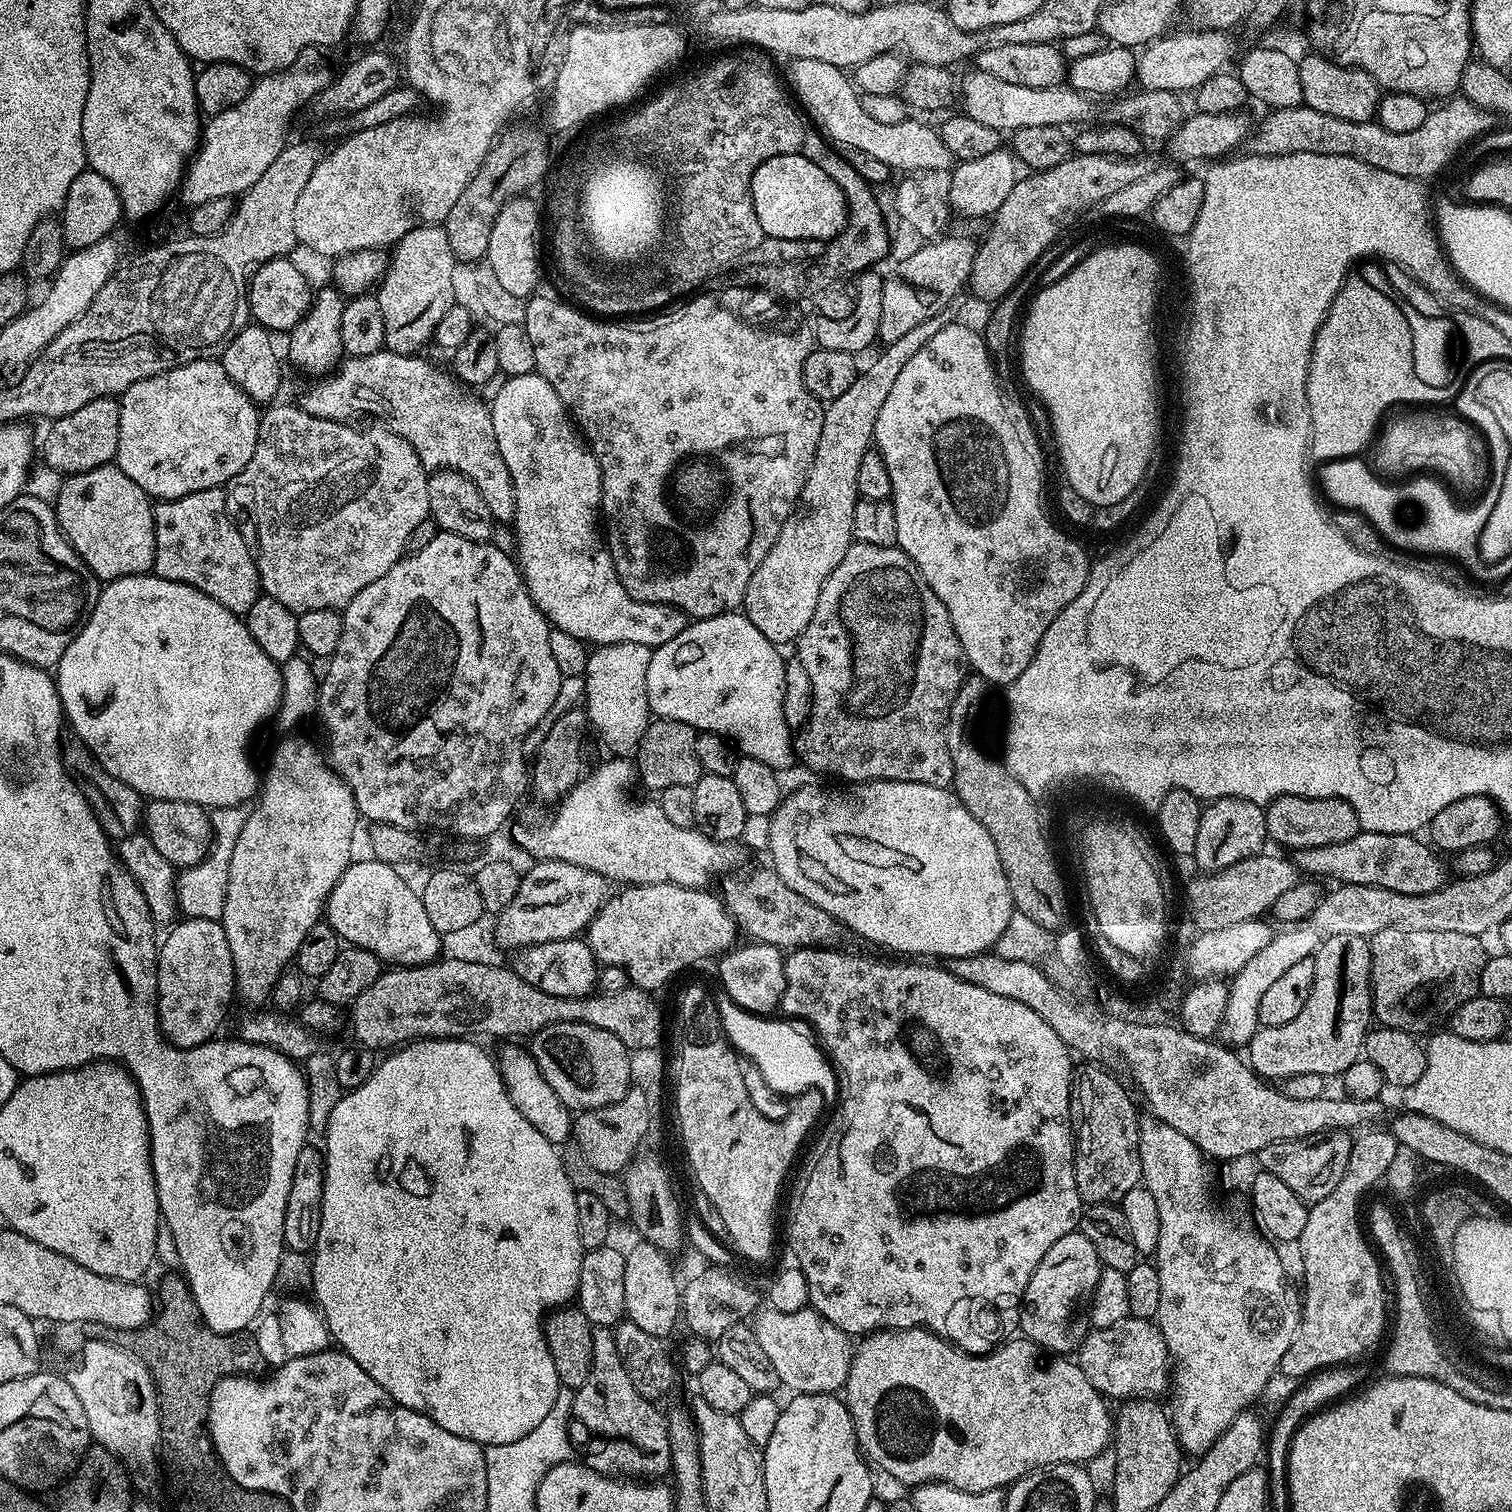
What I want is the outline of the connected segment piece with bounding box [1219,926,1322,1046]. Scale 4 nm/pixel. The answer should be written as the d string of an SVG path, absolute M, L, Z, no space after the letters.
M1311 926L1285 927L1273 935L1270 946L1265 946L1264 949L1258 950L1258 954L1254 954L1254 958L1250 958L1250 962L1246 962L1246 966L1242 966L1242 970L1235 974L1230 982L1226 1014L1219 1030L1219 1035L1221 1037L1225 1036L1223 1039L1229 1045L1247 1045L1248 1041L1256 1033L1257 1028L1261 1027L1260 1019L1258 1018L1258 1006L1262 1003L1262 998L1266 995L1267 988L1284 971L1290 970L1290 966L1295 966L1297 962L1302 962L1303 960L1313 959L1316 951L1320 949L1321 939L1320 933Z

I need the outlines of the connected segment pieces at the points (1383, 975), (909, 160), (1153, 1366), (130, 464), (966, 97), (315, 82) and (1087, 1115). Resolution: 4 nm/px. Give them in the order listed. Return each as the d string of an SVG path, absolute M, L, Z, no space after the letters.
M1387 928L1370 937L1372 945L1372 1015L1377 1025L1413 1034L1428 1034L1436 1023L1447 1021L1458 1006L1470 1002L1480 991L1482 966L1488 961L1485 941L1479 936L1454 934L1450 930L1402 930Z
M818 58L792 60L790 66L792 69L788 72L787 83L803 115L809 121L812 119L817 124L813 125L833 145L845 144L848 148L857 148L858 151L865 152L870 159L877 160L888 168L908 172L904 174L940 172L943 168L948 170L953 167L954 158L950 150L946 150L946 142L942 142L940 133L935 127L930 128L915 118L893 124L877 122L875 118L870 118L870 114L862 110L861 93L845 69L830 66L830 62L818 62Z
M1129 1318L1118 1326L1089 1331L1078 1363L1100 1395L1116 1402L1160 1398L1170 1388L1170 1357L1159 1328L1151 1320Z
M219 359L195 360L189 364L171 368L168 372L146 378L142 382L134 382L134 386L130 386L122 393L119 401L118 450L116 451L115 463L124 471L126 478L131 478L133 482L138 482L138 486L142 486L144 493L157 501L177 500L186 494L194 494L198 490L210 490L211 488L227 485L248 465L250 458L254 454L254 446L258 442L258 426L260 425L261 413L258 411L256 403L246 394L242 394L242 390L238 390L234 386L234 382L230 382L230 378L226 374L224 367L220 365Z
M975 70L962 80L963 111L974 122L982 122L982 126L990 126L1002 134L1011 134L1026 126L1054 126L1064 128L1068 124L1084 126L1095 114L1093 97L1074 90L1067 83L1054 86L1022 86L1014 82L1002 82L1002 78L994 78L994 74L986 74Z
M304 63L259 77L238 106L222 110L203 125L199 145L178 185L178 197L184 206L227 196L239 198L266 174L274 158L282 154L296 111L307 109L330 83L330 75L322 65Z
M1084 1062L1077 1067L1072 1081L1072 1126L1074 1129L1074 1159L1076 1162L1076 1185L1081 1201L1090 1204L1119 1205L1120 1200L1130 1190L1141 1187L1142 1158L1140 1157L1140 1122L1136 1116L1133 1093L1123 1088L1099 1063Z

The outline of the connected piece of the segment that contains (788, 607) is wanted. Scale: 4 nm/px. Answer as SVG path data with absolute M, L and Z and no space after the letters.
M952 301L944 307L936 318L926 318L914 330L909 330L898 342L883 345L882 350L868 364L868 369L857 371L853 384L845 390L840 397L827 401L824 417L822 418L822 438L818 438L818 450L814 450L814 462L808 471L804 488L800 492L800 499L792 512L792 517L785 522L774 546L770 546L770 554L762 558L762 566L754 570L754 578L750 578L750 586L746 586L743 615L747 616L762 634L772 644L785 646L791 642L799 641L801 634L810 626L810 618L814 618L814 606L818 606L818 594L822 594L822 586L826 578L846 558L846 550L852 543L852 527L854 526L854 506L857 502L856 483L858 482L858 465L862 463L862 454L870 451L873 443L874 422L878 418L878 410L882 410L882 402L886 402L890 394L890 386L898 379L898 370L934 338L937 329L955 323L959 319L960 302Z

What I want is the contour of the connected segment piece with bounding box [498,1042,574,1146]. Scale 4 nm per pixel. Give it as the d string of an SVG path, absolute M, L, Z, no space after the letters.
M516 1042L505 1044L508 1045L501 1050L500 1056L498 1055L498 1067L510 1102L518 1106L518 1114L522 1114L522 1118L526 1118L526 1122L530 1122L530 1126L534 1126L534 1130L542 1134L542 1138L546 1138L551 1144L563 1145L572 1136L573 1109L565 1106L562 1098L558 1098L554 1090L550 1090L550 1082L546 1082L546 1078L538 1070L532 1053L527 1047L519 1048L516 1045L519 1043Z

